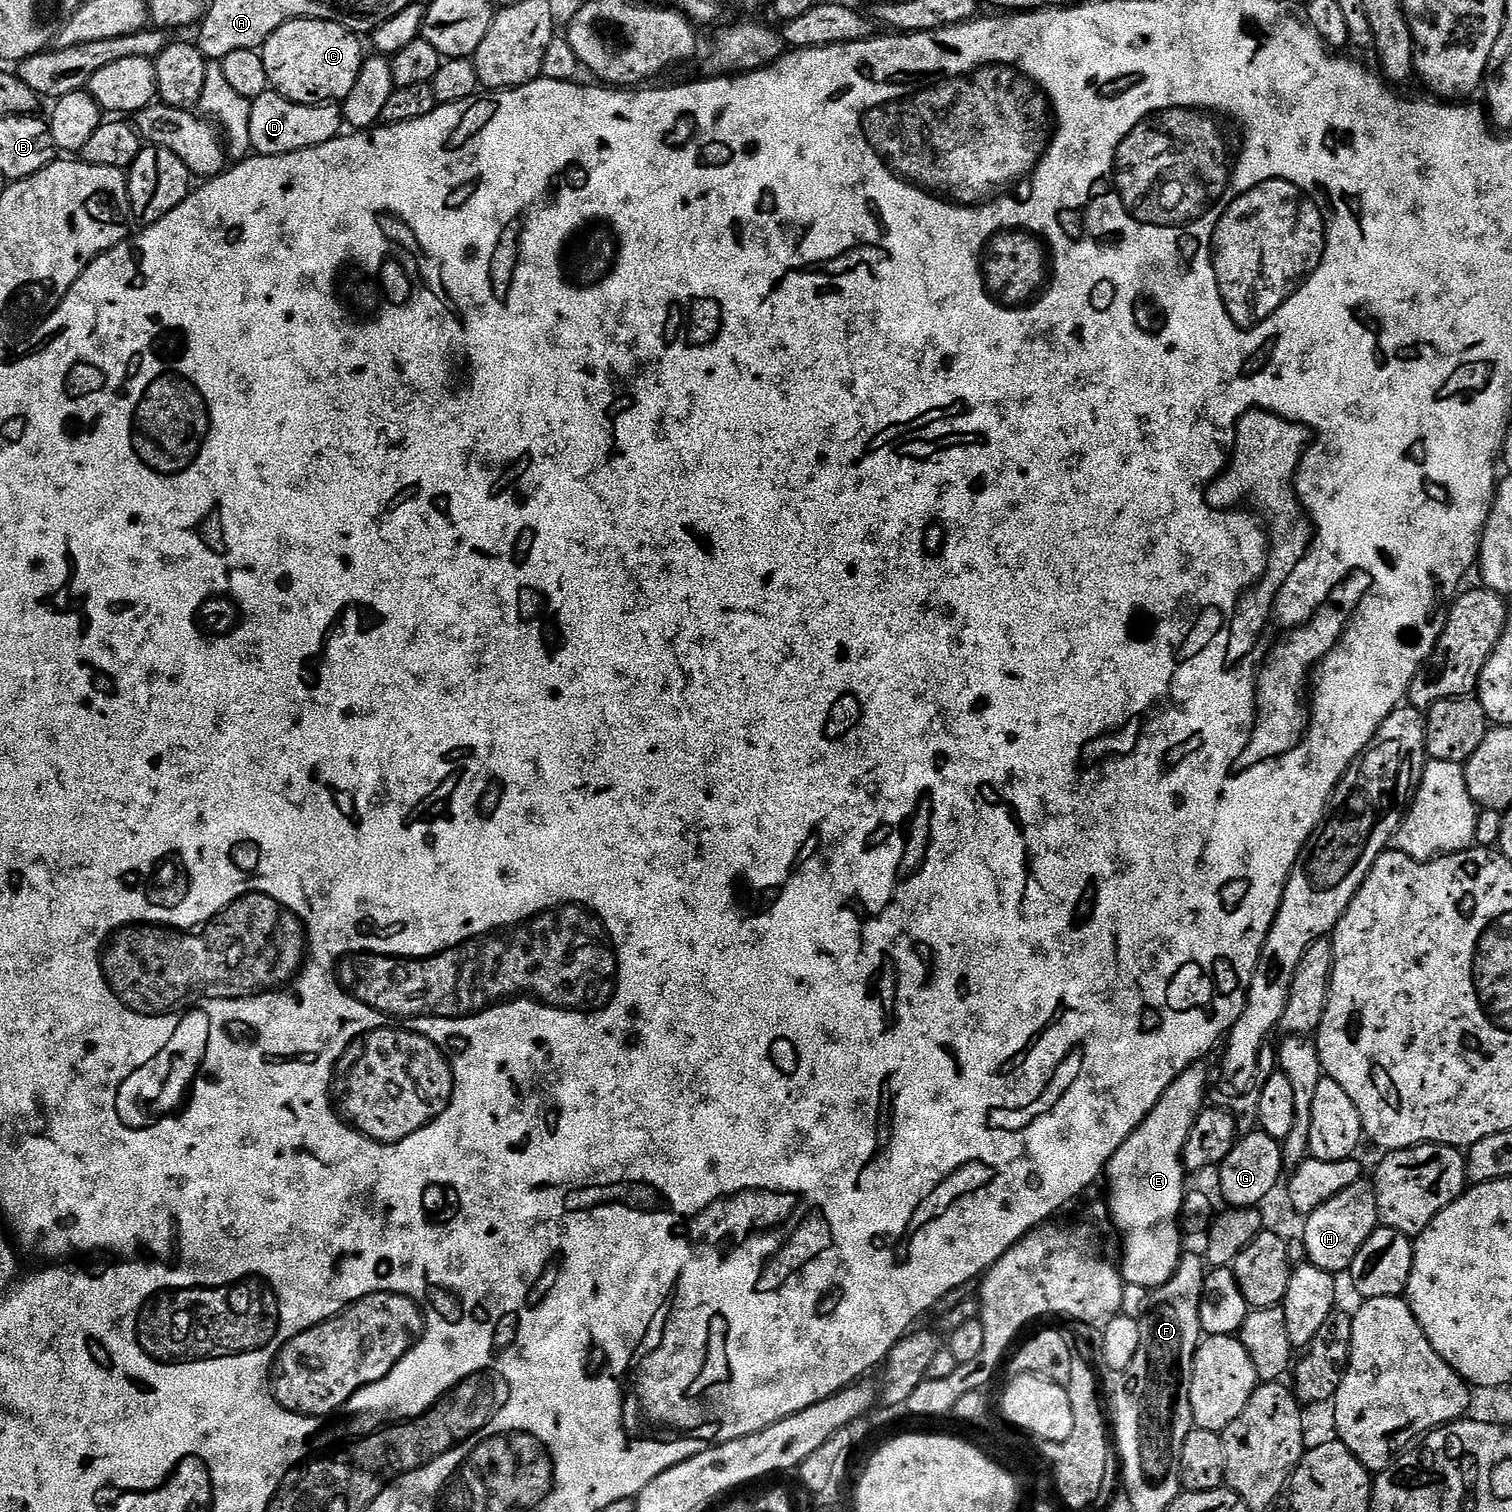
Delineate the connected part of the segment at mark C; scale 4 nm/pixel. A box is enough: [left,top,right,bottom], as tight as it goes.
[262,20,365,104]

